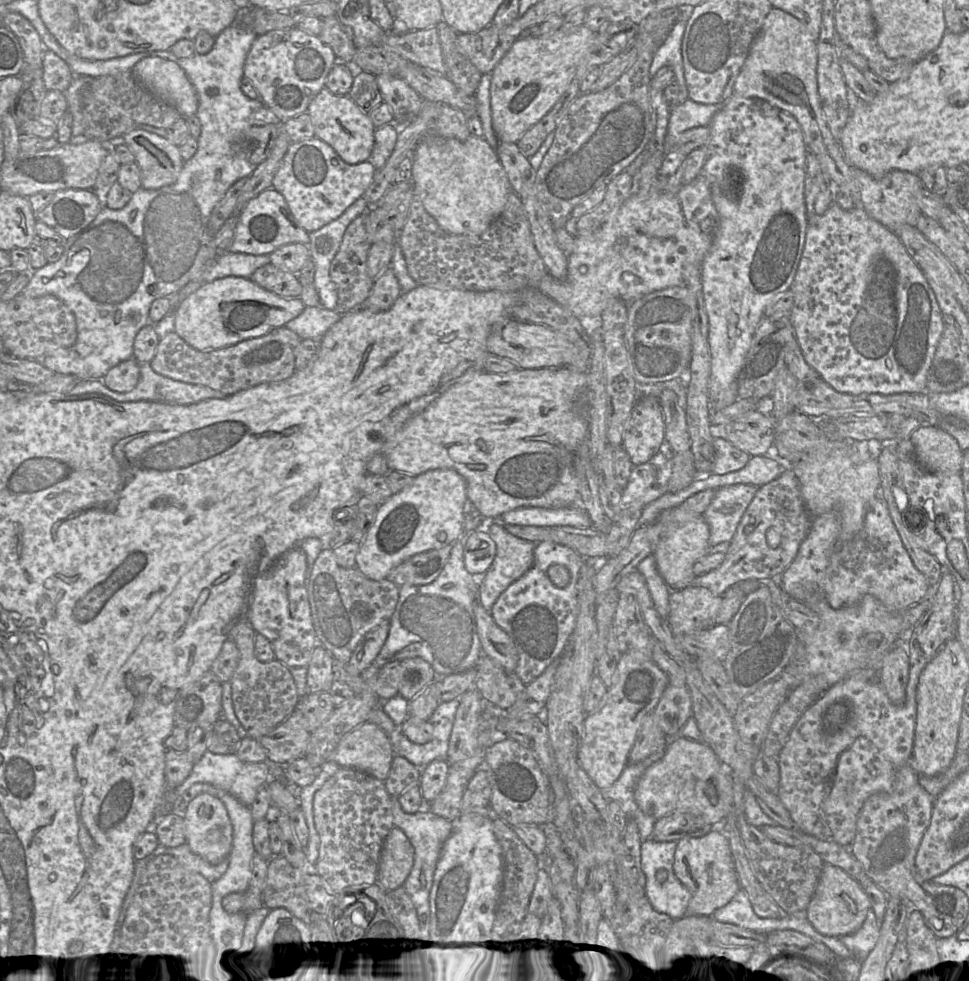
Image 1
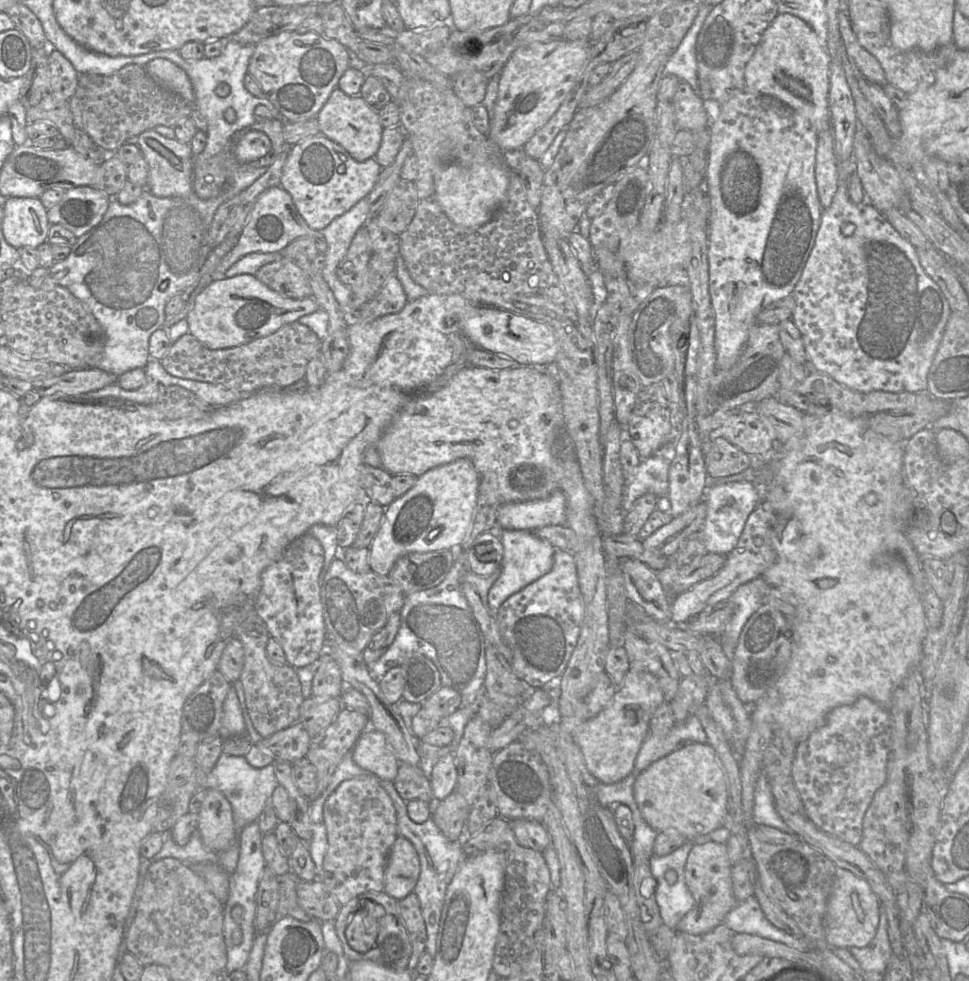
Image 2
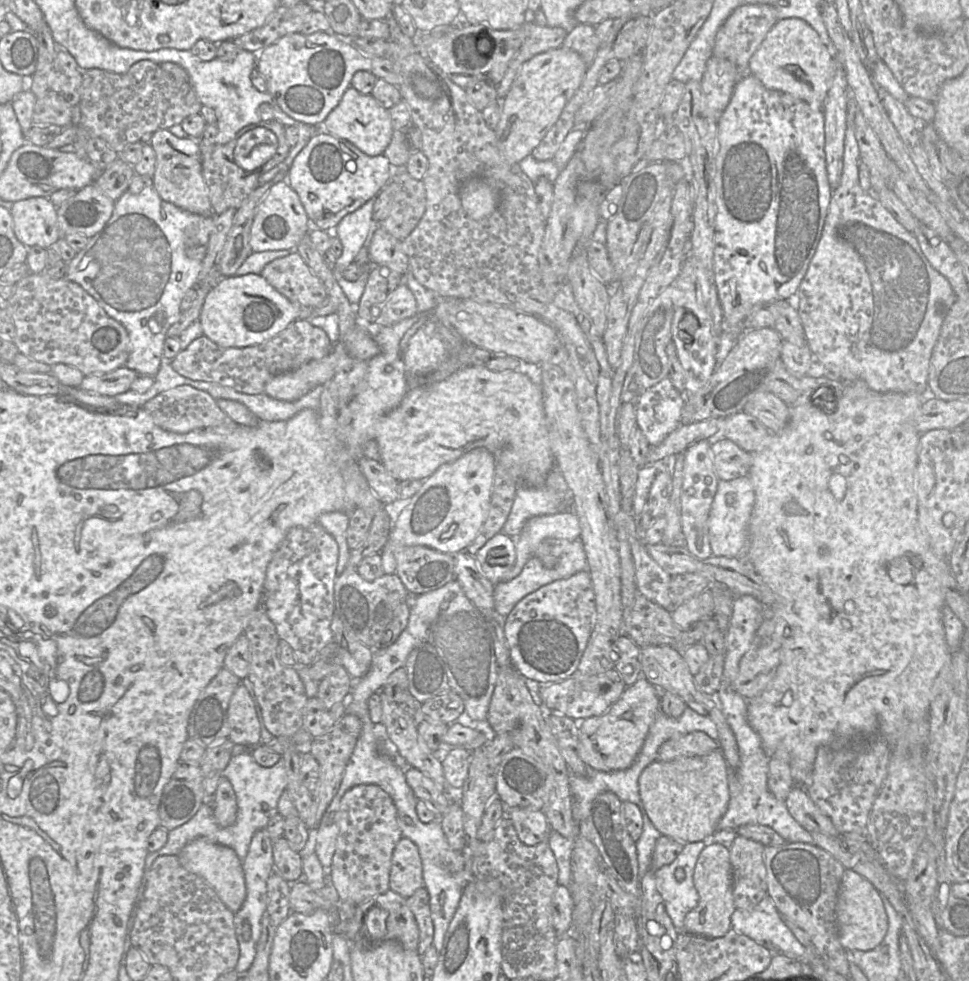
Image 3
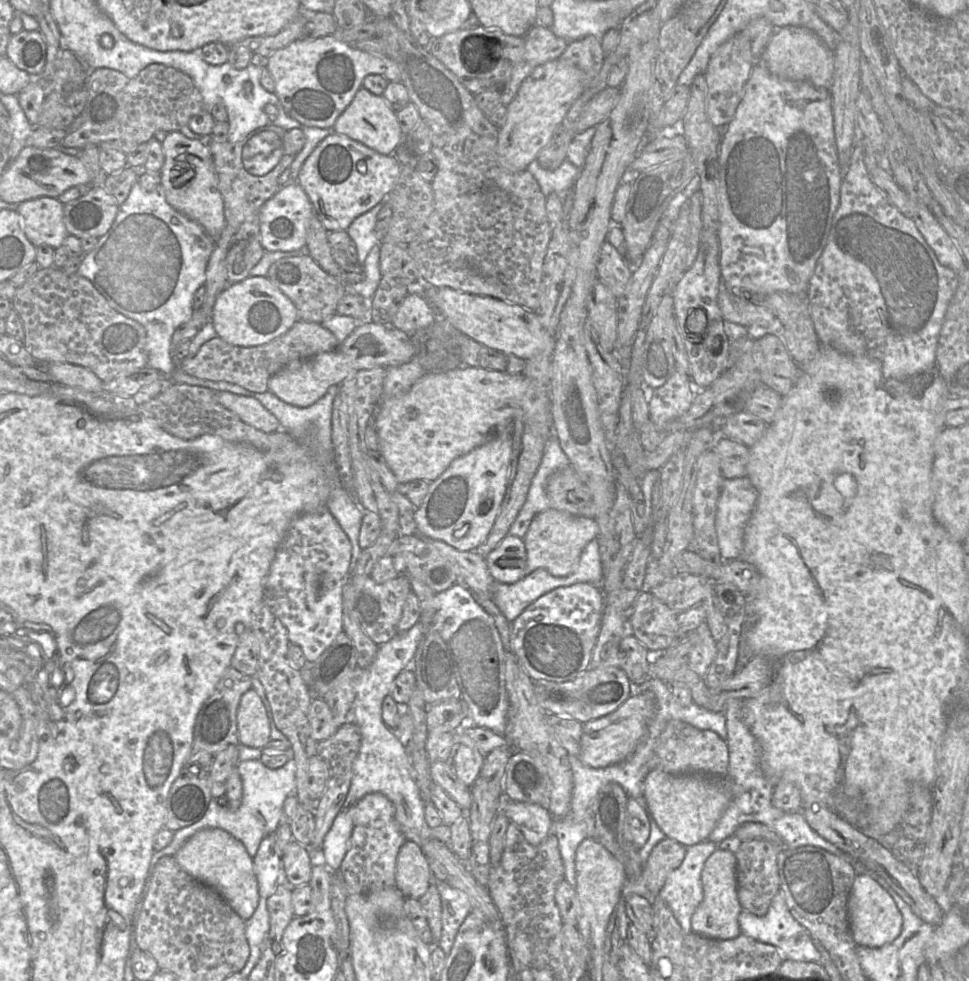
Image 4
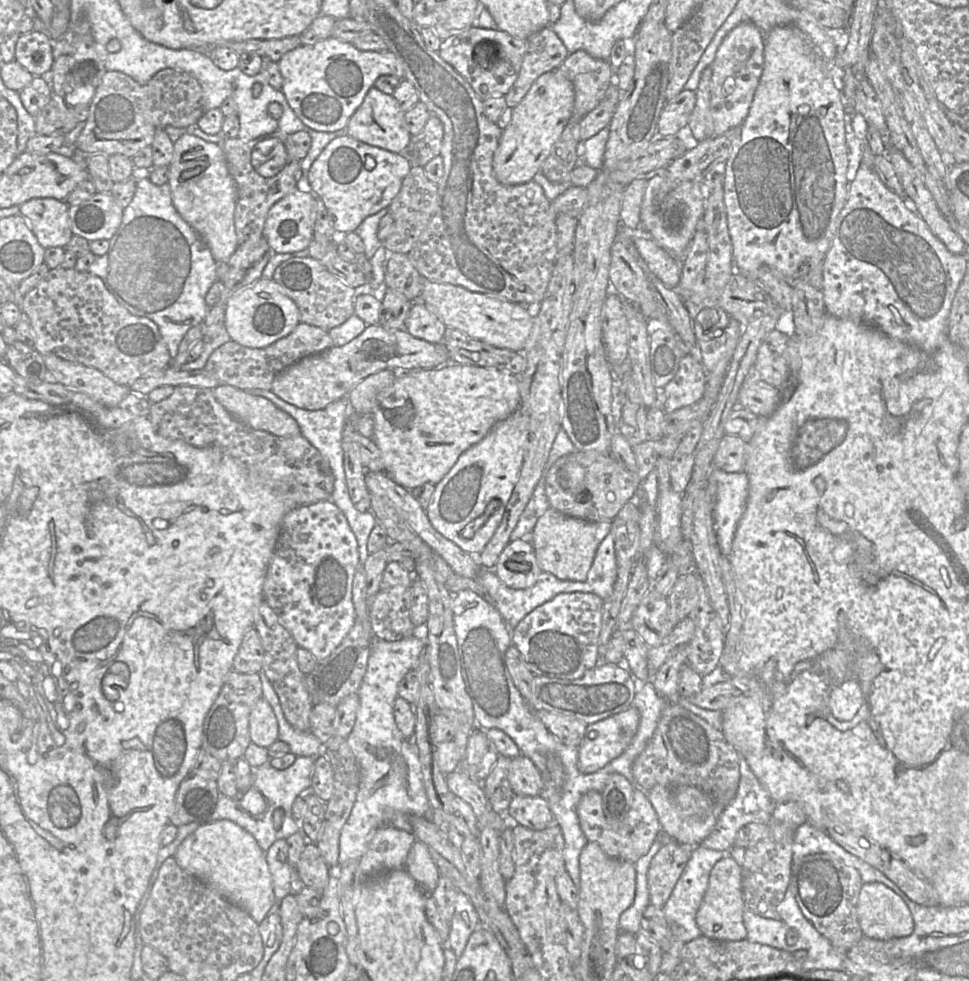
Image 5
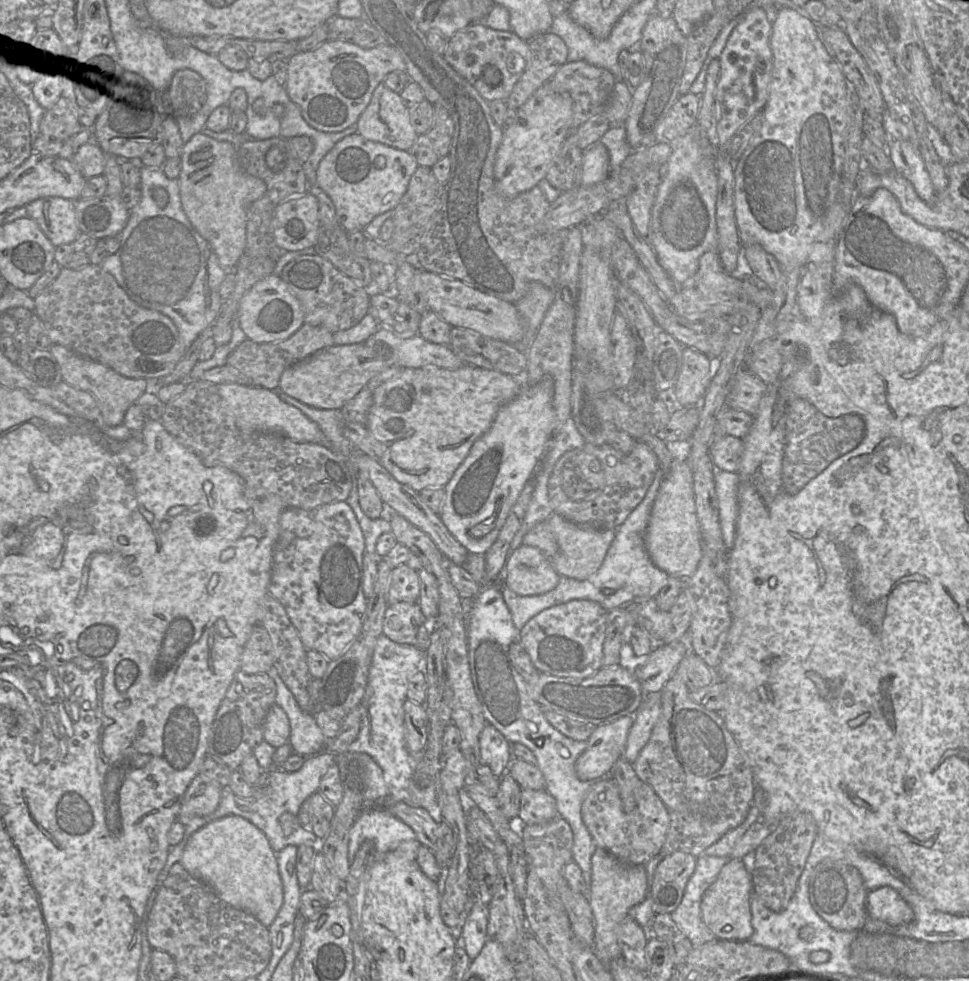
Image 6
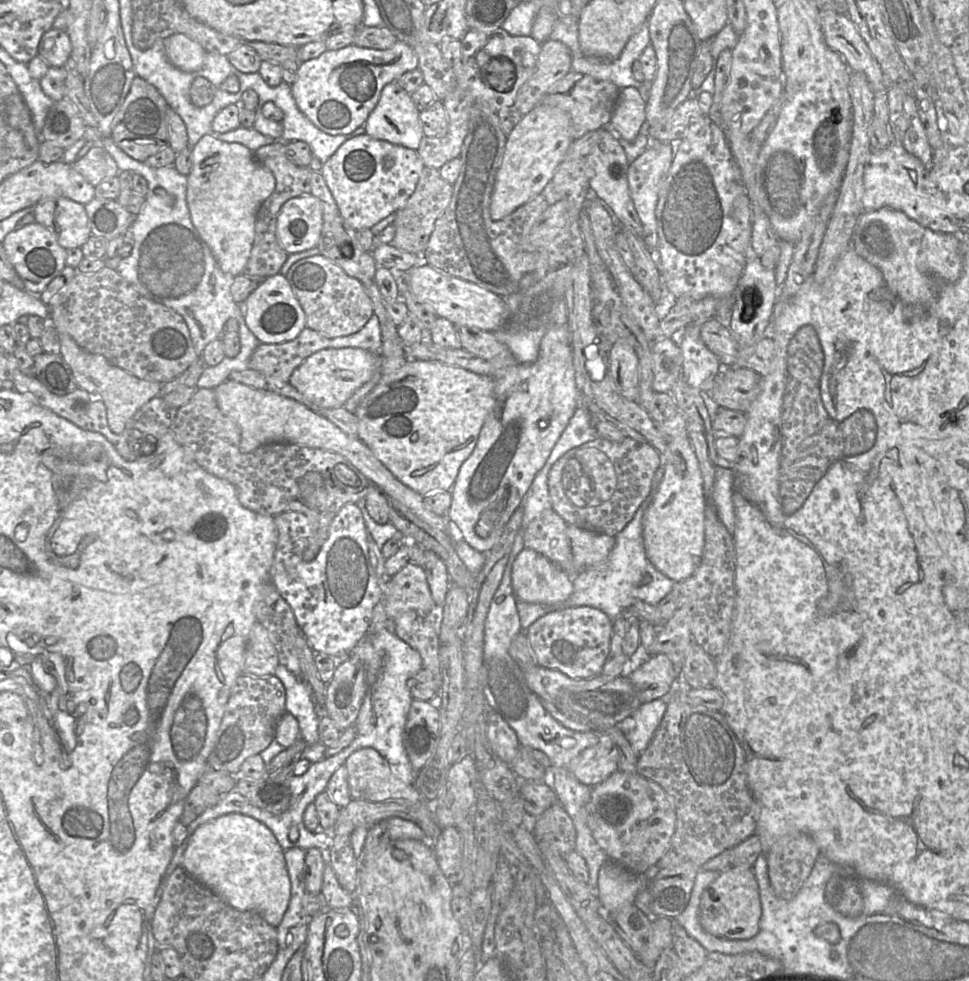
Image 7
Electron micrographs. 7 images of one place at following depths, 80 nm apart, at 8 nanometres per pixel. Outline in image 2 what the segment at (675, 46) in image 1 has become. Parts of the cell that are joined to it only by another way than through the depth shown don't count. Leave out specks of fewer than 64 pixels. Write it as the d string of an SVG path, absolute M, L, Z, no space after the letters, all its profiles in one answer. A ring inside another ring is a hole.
M700 5L700 10L692 26L675 53L665 65L664 75L675 75L699 91L695 45L698 33L714 5Z

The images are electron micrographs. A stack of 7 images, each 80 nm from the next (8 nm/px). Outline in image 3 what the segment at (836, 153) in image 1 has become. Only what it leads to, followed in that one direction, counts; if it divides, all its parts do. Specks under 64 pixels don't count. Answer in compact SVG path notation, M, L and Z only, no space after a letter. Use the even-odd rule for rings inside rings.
M777 20L751 57L747 73L757 77L765 87L788 93L821 108L834 75L834 59L822 44L818 34L803 20Z

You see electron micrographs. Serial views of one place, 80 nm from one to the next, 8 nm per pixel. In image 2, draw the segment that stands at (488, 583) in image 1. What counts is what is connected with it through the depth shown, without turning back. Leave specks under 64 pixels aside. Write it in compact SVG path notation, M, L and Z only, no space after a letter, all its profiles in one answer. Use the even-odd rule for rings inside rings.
M498 525L489 532L497 535L503 544L500 575L488 593L490 610L496 616L500 606L511 595L538 580L552 569L554 564L553 555L557 548L537 537L532 531L504 529Z

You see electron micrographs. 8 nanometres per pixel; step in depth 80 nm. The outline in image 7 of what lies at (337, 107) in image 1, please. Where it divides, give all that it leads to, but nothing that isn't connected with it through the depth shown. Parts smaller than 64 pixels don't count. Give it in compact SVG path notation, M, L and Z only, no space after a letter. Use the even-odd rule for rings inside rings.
M391 82L384 86L379 101L369 114L363 126L365 134L377 140L384 140L391 144L417 150L421 139L424 137L419 113L420 111L415 106L410 94L396 82Z

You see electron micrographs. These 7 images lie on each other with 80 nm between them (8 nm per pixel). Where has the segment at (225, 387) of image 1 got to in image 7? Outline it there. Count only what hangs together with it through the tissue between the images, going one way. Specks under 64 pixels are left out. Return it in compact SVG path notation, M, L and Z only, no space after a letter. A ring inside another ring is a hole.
M305 327L291 341L280 344L260 343L249 359L249 369L261 373L269 384L282 387L305 359L317 351L329 348L332 339Z

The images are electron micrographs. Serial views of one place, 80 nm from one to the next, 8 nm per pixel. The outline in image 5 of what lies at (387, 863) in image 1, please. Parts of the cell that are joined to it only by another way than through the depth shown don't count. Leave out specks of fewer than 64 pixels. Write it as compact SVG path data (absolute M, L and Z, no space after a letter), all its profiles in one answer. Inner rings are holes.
M416 841L412 845L403 868L425 893L432 892L438 886L440 873L423 843Z

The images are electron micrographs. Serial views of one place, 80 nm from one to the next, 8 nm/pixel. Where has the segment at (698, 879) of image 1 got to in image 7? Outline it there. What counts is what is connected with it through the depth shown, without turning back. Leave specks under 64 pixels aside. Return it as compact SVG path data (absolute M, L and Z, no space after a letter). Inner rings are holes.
M730 867L721 872L705 889L700 902L700 923L709 934L718 938L746 940L759 932L762 915L760 891L750 867Z

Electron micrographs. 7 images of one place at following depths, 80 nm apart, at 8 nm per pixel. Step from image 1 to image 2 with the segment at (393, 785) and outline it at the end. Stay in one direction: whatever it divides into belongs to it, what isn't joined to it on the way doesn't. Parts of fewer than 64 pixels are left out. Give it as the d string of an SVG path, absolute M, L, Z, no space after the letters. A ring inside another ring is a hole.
M400 763L398 772L393 780L393 783L401 798L407 802L413 799L423 800L428 803L439 802L439 801L434 802L429 777L420 767L414 767L406 763Z

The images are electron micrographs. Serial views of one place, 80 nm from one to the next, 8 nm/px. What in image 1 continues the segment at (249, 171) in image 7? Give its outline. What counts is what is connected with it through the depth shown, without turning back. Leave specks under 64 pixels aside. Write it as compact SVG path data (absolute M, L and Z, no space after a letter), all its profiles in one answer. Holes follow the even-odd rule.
M134 129L122 136L141 171L141 187L157 190L177 180L184 161L178 146L153 133Z

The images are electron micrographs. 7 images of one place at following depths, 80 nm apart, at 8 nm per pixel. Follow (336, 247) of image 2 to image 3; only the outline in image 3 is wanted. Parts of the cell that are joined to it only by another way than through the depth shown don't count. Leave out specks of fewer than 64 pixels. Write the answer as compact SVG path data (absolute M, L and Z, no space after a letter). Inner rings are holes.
M374 199L367 201L360 208L346 215L336 226L335 236L342 244L341 256L332 270L333 276L343 294L351 302L351 289L356 289L354 283L346 280L342 272L356 258L368 237L373 212Z

